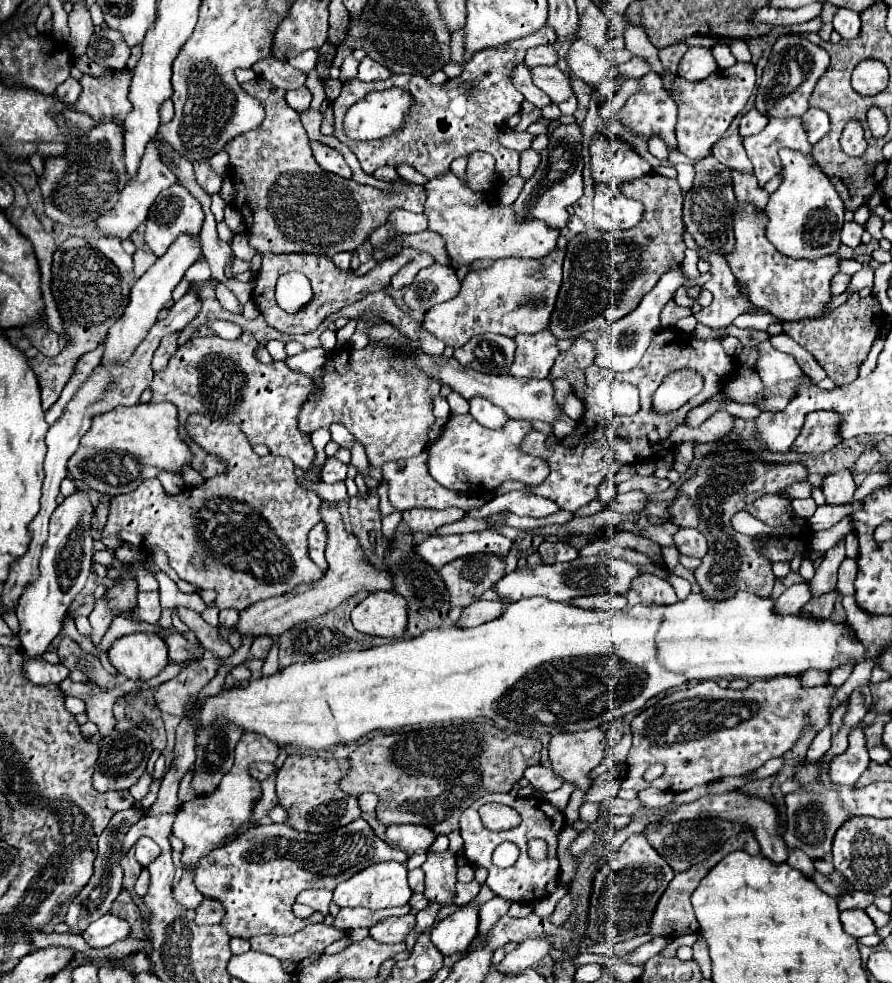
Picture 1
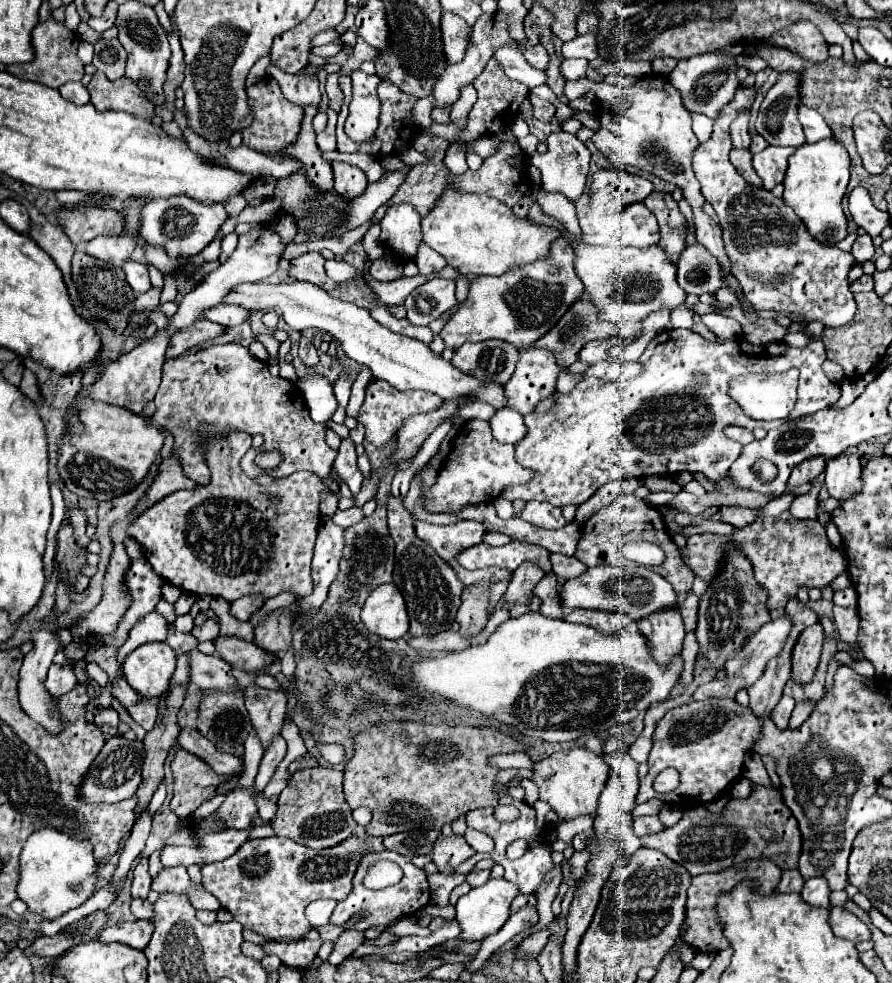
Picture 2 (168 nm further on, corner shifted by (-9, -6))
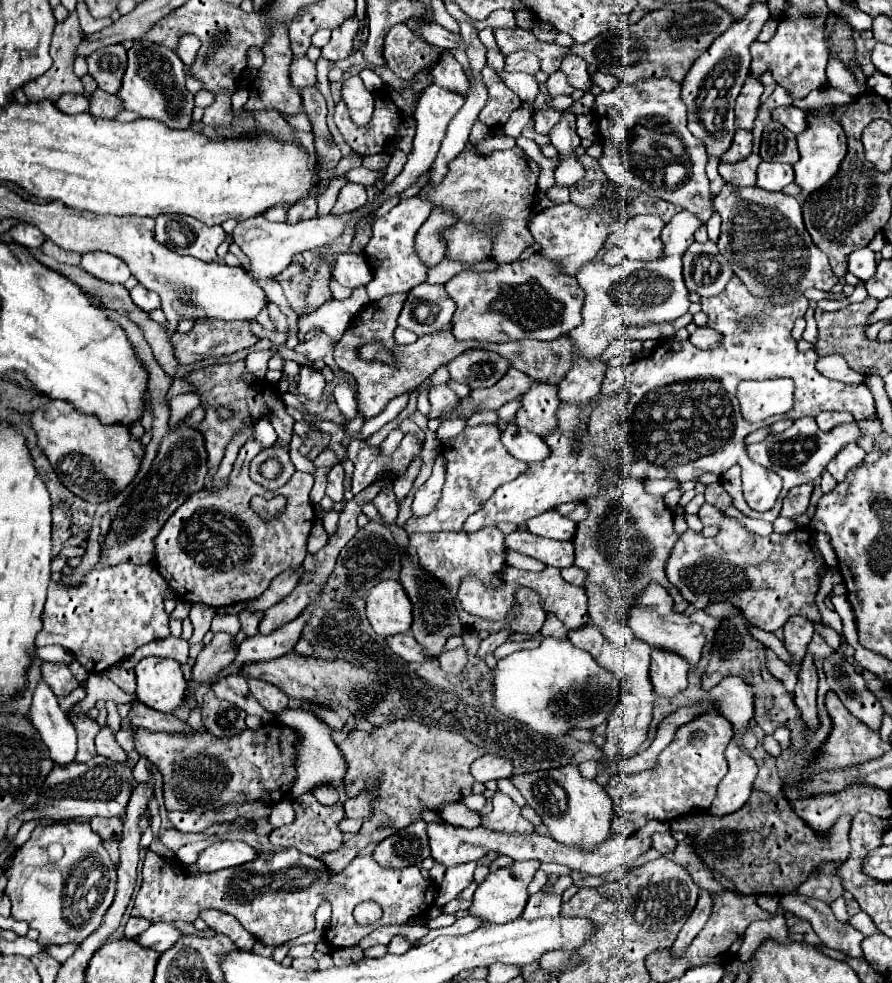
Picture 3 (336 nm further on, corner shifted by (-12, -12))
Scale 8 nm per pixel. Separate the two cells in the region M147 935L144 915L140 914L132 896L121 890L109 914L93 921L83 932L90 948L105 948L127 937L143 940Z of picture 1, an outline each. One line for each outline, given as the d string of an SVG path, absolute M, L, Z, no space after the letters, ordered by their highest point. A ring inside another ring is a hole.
M121 890L118 898L112 904L109 914L121 917L130 924L131 934L129 937L143 940L147 935L144 915L140 914L137 904L134 903L132 896L127 891Z
M107 914L93 921L83 932L83 937L90 948L105 948L131 934L130 924L121 917Z

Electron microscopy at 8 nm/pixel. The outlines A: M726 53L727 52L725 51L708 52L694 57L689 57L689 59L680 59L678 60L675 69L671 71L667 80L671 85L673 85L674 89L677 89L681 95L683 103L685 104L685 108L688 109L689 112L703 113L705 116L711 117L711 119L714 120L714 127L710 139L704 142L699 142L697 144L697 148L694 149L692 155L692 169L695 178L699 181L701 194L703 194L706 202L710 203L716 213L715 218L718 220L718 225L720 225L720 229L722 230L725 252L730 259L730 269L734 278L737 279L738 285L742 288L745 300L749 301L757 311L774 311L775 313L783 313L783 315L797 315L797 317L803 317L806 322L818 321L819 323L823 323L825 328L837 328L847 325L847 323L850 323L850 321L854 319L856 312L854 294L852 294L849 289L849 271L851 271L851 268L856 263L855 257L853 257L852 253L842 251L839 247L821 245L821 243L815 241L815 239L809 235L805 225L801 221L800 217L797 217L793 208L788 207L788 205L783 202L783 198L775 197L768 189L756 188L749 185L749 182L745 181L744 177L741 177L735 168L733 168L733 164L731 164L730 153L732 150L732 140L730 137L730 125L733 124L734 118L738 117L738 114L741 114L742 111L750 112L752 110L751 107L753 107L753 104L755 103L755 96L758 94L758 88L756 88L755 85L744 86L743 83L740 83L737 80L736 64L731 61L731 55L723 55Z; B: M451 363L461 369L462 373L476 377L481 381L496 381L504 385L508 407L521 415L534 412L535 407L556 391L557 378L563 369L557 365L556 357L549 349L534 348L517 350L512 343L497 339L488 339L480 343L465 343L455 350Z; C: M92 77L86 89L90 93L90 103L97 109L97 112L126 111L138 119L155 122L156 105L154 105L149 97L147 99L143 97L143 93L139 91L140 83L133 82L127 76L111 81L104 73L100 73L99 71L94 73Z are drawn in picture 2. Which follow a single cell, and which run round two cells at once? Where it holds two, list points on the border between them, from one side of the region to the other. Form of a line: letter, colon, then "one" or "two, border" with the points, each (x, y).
A: two, border (741, 83), (735, 89), (732, 99), (719, 111), (716, 120)
B: two, border (520, 350), (514, 370), (504, 386)
C: one

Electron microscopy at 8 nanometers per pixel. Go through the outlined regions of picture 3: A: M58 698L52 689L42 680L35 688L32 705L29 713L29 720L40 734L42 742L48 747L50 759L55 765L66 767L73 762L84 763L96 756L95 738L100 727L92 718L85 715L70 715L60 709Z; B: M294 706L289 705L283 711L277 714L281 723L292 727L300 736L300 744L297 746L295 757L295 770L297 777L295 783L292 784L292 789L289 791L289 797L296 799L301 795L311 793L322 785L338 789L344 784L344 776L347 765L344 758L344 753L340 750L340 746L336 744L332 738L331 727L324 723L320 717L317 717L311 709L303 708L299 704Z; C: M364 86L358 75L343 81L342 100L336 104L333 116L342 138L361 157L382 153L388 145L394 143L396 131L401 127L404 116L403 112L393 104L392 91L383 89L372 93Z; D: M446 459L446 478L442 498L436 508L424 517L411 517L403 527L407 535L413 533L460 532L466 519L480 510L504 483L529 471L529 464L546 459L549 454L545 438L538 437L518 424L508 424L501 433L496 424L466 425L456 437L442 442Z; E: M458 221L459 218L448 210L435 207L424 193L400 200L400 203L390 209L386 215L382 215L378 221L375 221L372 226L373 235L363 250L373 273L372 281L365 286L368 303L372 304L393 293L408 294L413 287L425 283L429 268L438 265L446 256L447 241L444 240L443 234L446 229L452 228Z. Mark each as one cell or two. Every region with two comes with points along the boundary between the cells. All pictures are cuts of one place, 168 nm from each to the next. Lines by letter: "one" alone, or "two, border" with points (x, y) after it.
A: two, border (71, 717), (70, 722), (76, 732), (75, 761)
B: one
C: two, border (374, 93), (371, 118), (368, 124), (363, 126), (357, 125), (351, 119), (342, 99)
D: two, border (501, 433), (499, 438), (503, 446), (511, 454), (528, 464)
E: two, border (434, 206), (417, 230), (414, 240), (416, 253), (429, 267)

